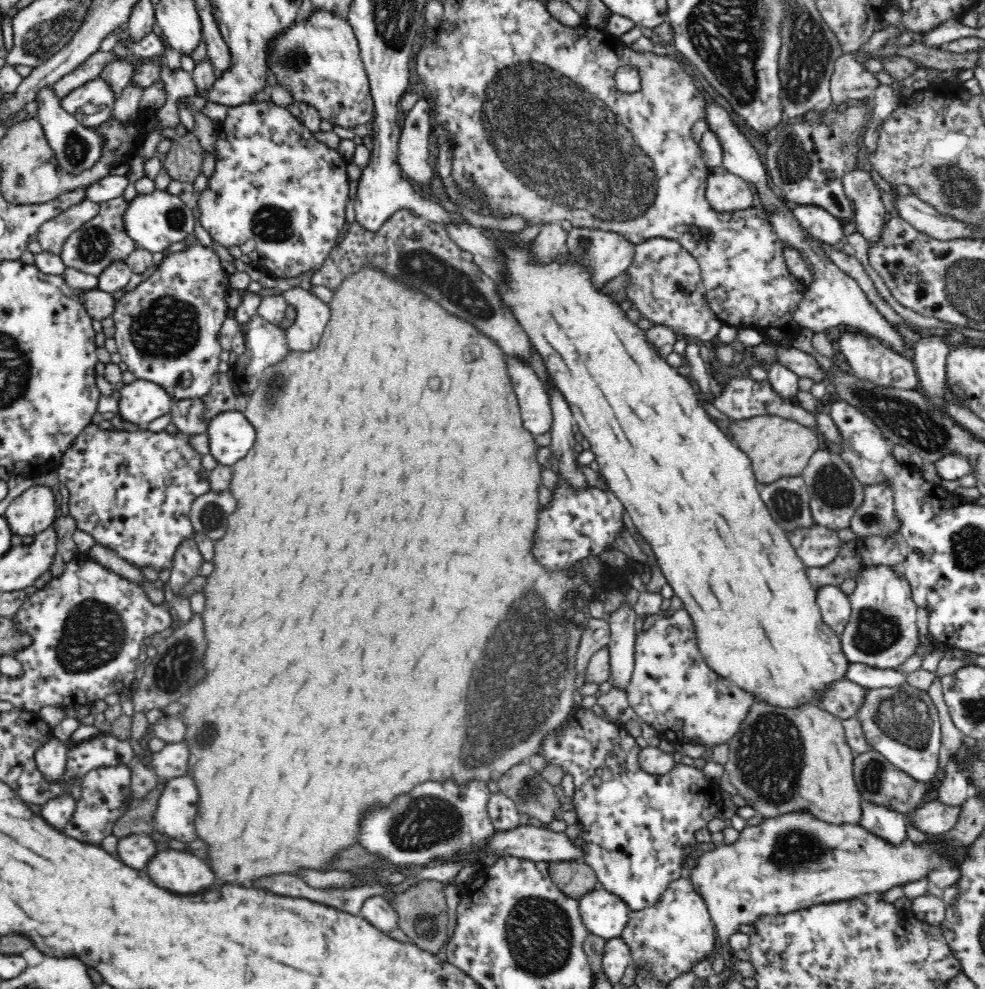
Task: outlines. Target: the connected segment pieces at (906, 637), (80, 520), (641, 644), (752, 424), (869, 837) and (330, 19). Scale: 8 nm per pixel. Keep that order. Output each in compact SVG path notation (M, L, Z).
M864 568L855 577L856 587L849 594L851 615L841 632L841 643L851 663L866 664L878 669L896 669L912 656L918 647L916 603L912 600L910 583L890 568Z
M115 423L112 430L100 430L98 426L90 424L82 434L78 435L78 439L74 442L73 446L68 448L67 452L62 456L62 460L57 468L58 475L60 475L60 481L62 485L66 485L66 488L70 491L68 508L69 514L74 517L78 530L84 530L88 534L92 534L98 544L102 544L118 553L118 556L128 561L128 563L134 566L152 566L160 572L162 568L172 568L172 562L177 552L178 546L181 546L182 540L186 538L192 538L195 528L191 523L190 511L192 503L197 497L206 494L211 491L209 482L198 479L198 473L202 470L202 464L200 463L203 456L196 454L190 446L189 435L178 432L176 435L167 434L165 431L154 432L132 432L129 427Z
M684 608L666 617L658 616L648 630L637 634L635 667L626 694L632 710L641 721L654 728L661 738L677 745L688 742L704 748L728 743L738 732L754 703L750 694L743 692L736 684L720 676L704 663L696 644L694 623Z
M780 416L732 419L726 422L724 430L732 433L733 443L749 457L759 487L774 484L788 476L801 476L819 446L818 438L810 427L783 420Z
M793 812L764 818L758 826L747 825L734 843L717 845L694 855L688 879L694 885L694 891L705 901L718 938L727 943L741 924L752 925L761 916L789 914L815 905L836 904L866 894L886 893L894 886L924 878L928 870L942 864L942 860L952 859L958 863L963 856L962 852L945 852L943 846L933 842L932 838L929 841L929 845L916 845L906 839L899 845L892 845L868 832L861 824L833 825L816 819L810 813Z
M316 12L306 22L294 23L274 44L269 54L270 71L282 87L290 90L296 102L309 102L318 109L320 116L346 130L354 130L362 124L370 124L375 117L375 104L369 87L369 79L363 66L359 44L353 28L347 20L341 20L330 12Z

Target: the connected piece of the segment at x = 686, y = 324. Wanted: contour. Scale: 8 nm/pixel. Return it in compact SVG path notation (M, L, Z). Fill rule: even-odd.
M656 237L634 245L634 258L625 274L626 300L631 302L630 308L637 310L641 318L649 320L651 326L668 325L676 336L688 342L704 341L708 344L720 332L720 327L724 322L712 312L708 304L707 290L698 261L680 243Z

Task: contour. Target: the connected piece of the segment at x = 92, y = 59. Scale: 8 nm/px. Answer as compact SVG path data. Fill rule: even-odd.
M98 50L92 53L86 60L82 61L79 66L69 74L66 74L63 78L60 78L56 84L51 87L54 94L59 99L64 98L70 92L80 88L90 82L90 80L96 80L100 78L100 74L108 63L113 61L125 61L128 64L140 66L140 63L147 63L151 61L151 58L142 58L141 56L136 56L133 53L128 53L126 57L119 56L114 51L102 51Z

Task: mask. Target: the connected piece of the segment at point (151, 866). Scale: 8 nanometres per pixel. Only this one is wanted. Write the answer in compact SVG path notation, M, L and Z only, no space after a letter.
M184 849L154 852L154 856L146 862L146 872L158 886L178 894L203 892L216 884L216 876L206 862Z

